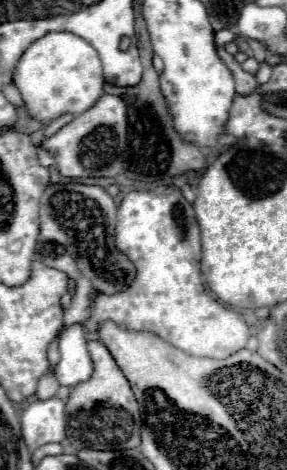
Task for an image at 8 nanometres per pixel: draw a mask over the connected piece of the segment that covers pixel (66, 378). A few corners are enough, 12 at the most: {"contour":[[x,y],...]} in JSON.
{"contour":[[80,324],[60,336],[56,376],[76,386],[92,374]]}

